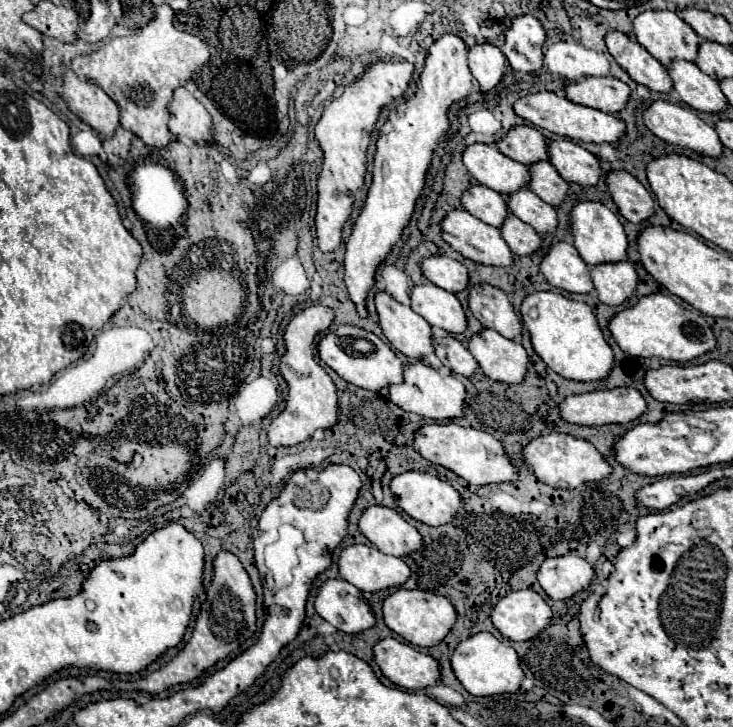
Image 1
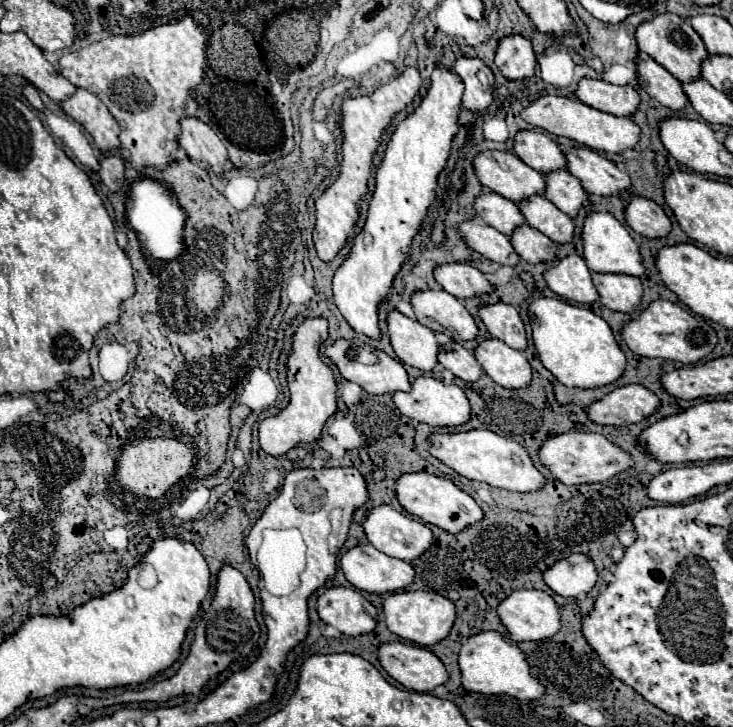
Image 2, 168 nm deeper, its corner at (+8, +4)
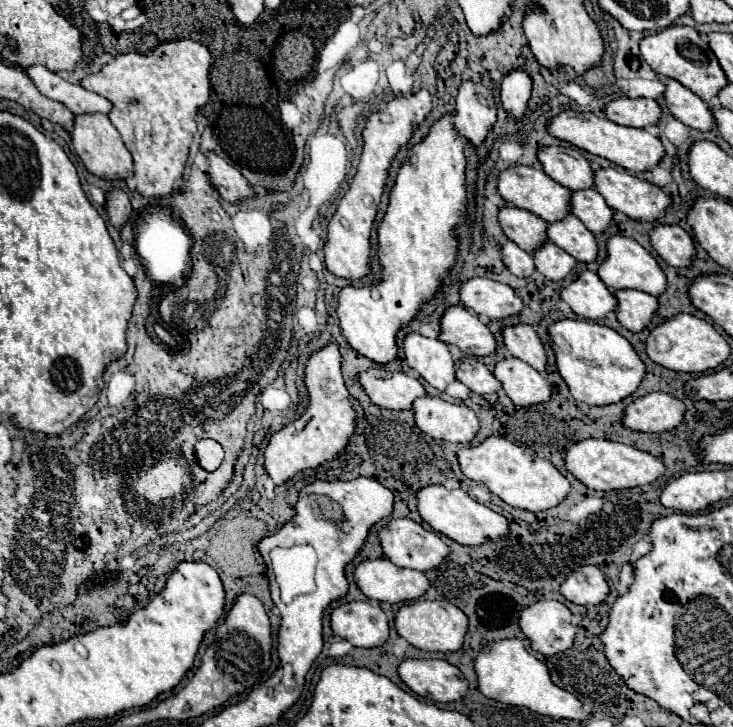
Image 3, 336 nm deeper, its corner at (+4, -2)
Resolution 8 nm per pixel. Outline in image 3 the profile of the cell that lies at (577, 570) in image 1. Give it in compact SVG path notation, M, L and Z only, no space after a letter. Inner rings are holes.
M582 566L574 570L560 586L560 594L574 604L600 604L606 600L610 588L600 568Z

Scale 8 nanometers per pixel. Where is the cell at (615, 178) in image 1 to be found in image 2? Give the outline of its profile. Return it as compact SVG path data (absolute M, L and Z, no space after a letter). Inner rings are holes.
M632 198L632 202L626 206L626 222L636 234L650 240L664 238L672 230L672 222L664 210L646 198Z

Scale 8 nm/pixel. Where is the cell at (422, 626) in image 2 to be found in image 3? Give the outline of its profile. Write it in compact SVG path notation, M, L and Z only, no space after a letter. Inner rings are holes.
M418 600L404 604L394 618L396 632L406 638L412 646L426 650L426 652L454 652L462 646L464 634L468 628L466 614L456 608L454 604L442 600L442 602L430 602L430 600Z

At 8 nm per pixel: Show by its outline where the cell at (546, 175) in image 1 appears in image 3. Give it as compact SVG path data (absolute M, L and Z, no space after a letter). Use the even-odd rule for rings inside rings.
M574 190L570 194L570 212L584 222L584 226L598 234L604 232L612 220L614 210L604 202L604 198L594 190Z

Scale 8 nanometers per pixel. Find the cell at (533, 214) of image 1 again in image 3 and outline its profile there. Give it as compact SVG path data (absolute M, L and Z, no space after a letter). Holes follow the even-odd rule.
M566 214L562 220L548 224L546 234L550 242L566 250L576 260L586 264L596 260L596 254L598 254L596 240L592 232L574 214Z

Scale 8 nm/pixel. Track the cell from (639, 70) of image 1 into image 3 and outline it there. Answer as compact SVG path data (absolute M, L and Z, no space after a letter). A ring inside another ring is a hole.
M666 78L666 92L664 100L668 110L686 126L696 128L696 130L710 130L714 128L714 118L710 106L698 98L692 90L676 82L674 78Z

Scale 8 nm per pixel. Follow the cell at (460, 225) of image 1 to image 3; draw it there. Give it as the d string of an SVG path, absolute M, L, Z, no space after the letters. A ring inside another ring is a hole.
M506 240L500 244L500 252L502 252L502 262L504 266L520 278L530 278L534 274L534 262L532 256L528 252L524 252L522 248L518 248L514 242Z

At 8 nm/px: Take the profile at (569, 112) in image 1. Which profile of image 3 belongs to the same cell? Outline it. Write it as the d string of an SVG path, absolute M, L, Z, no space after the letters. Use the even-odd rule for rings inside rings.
M564 110L558 116L550 118L546 124L548 134L552 134L554 138L560 138L564 142L570 142L590 154L602 156L610 162L614 162L616 166L622 166L630 172L644 172L650 170L654 164L660 162L660 158L664 156L664 146L658 140L658 136L650 134L644 128L628 128L628 126L620 126L614 124L612 120L608 120L602 114L594 114L594 112L576 112L576 110Z

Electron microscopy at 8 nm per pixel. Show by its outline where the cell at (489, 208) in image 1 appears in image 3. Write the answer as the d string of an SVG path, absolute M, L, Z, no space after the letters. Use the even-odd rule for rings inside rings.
M504 206L498 212L498 222L502 226L502 232L526 252L536 250L540 242L548 240L544 234L544 226L548 226L548 222L528 210L516 206Z

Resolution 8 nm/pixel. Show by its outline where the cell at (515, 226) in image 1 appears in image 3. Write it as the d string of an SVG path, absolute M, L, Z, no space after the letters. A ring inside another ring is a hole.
M544 242L532 252L536 270L548 280L564 280L578 264L568 252L558 248L554 242Z

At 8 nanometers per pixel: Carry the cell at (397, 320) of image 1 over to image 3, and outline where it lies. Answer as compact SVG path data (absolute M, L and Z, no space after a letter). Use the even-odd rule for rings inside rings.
M416 332L406 334L404 358L418 376L438 390L444 390L456 378L448 346L438 338L426 338Z

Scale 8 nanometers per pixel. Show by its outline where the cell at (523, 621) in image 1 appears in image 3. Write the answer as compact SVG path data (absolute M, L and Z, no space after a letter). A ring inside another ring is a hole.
M540 600L520 612L520 630L530 640L530 648L552 656L572 646L576 628L570 624L572 612L556 600Z

